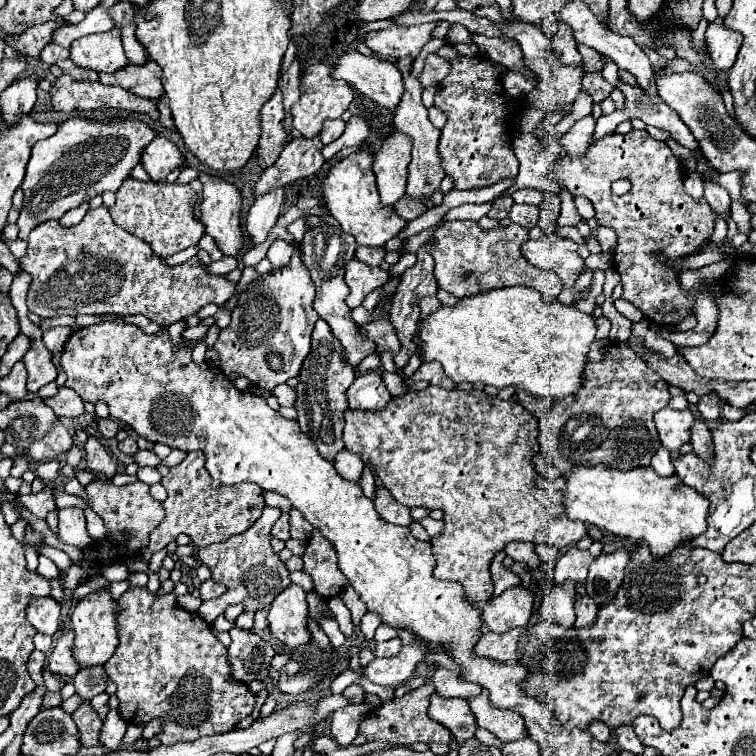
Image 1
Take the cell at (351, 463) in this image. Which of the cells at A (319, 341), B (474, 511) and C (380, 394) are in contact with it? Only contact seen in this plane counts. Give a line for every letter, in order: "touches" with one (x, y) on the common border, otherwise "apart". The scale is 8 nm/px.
A: touches (338, 453)
B: touches (353, 452)
C: apart

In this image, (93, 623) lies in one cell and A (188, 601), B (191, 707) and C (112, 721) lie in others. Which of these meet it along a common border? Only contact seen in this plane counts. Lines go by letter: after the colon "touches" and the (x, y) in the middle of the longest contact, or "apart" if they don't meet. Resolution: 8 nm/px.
A: apart
B: touches (117, 638)
C: apart

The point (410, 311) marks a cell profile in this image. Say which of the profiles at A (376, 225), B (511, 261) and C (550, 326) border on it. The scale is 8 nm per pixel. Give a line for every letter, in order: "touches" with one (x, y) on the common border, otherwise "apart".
A: apart
B: touches (433, 264)
C: touches (417, 325)

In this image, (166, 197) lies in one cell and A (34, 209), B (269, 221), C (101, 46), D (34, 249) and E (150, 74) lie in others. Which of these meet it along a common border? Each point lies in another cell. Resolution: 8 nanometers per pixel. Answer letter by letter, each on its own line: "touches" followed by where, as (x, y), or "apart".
A: touches (121, 183)
B: apart
C: apart
D: touches (134, 235)
E: apart

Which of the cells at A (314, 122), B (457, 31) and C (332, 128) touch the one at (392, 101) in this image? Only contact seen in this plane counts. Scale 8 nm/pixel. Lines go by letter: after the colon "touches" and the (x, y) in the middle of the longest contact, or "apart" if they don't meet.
A: touches (341, 79)
B: apart
C: apart

